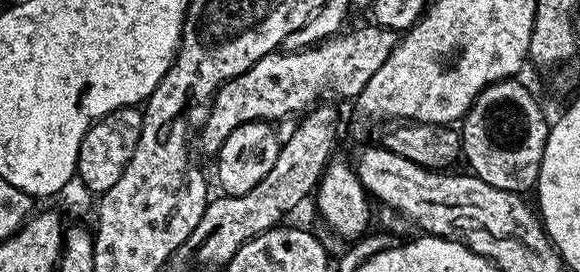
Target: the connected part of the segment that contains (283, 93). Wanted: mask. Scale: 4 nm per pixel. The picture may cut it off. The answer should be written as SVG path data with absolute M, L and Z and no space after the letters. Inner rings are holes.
M375 23L367 24L353 33L341 31L313 48L268 53L242 75L225 81L217 89L208 116L204 118L199 130L198 145L200 141L201 151L219 154L222 143L226 143L228 136L239 125L251 121L276 123L279 117L288 117L291 113L303 114L323 98L320 96L327 89L333 89L340 97L359 98L360 92L366 83L370 83L378 67L390 59L398 40L397 30L382 29Z

